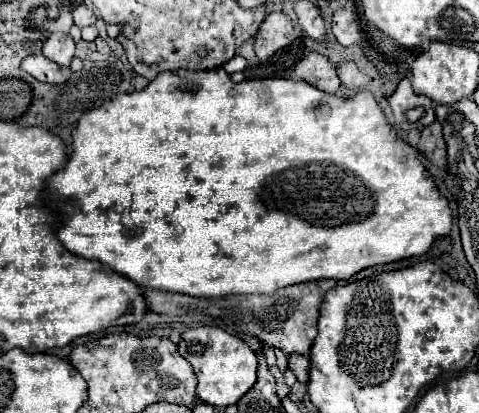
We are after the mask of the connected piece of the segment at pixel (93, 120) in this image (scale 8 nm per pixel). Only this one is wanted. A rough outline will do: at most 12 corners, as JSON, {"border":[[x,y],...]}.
{"border":[[159,74],[43,202],[145,290],[421,256],[447,200],[371,92]]}

